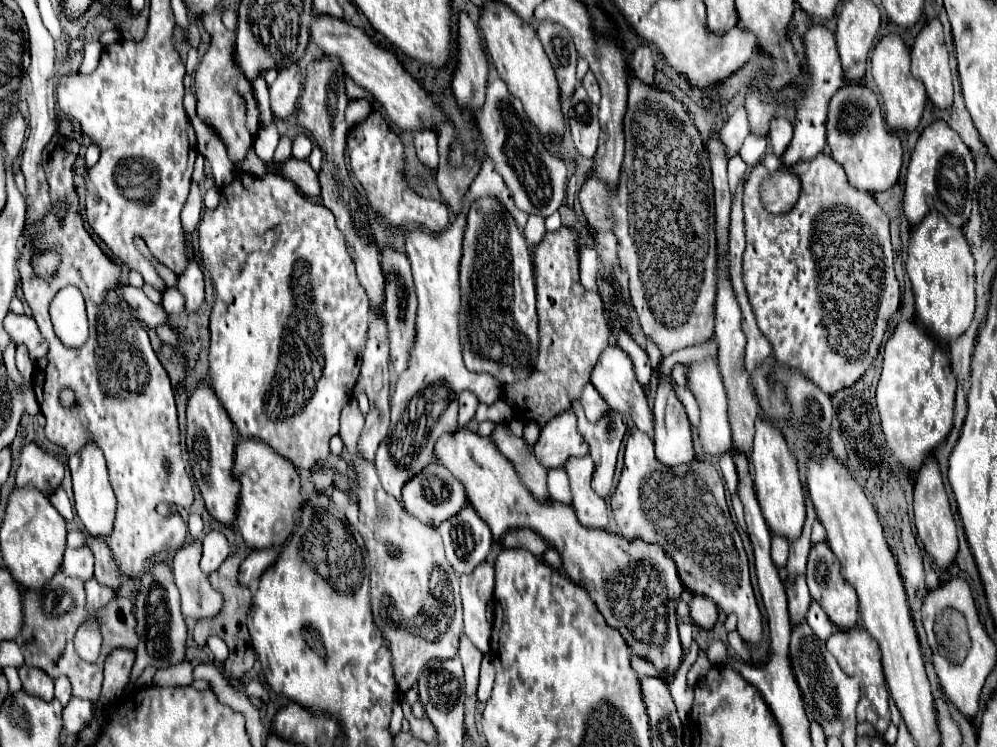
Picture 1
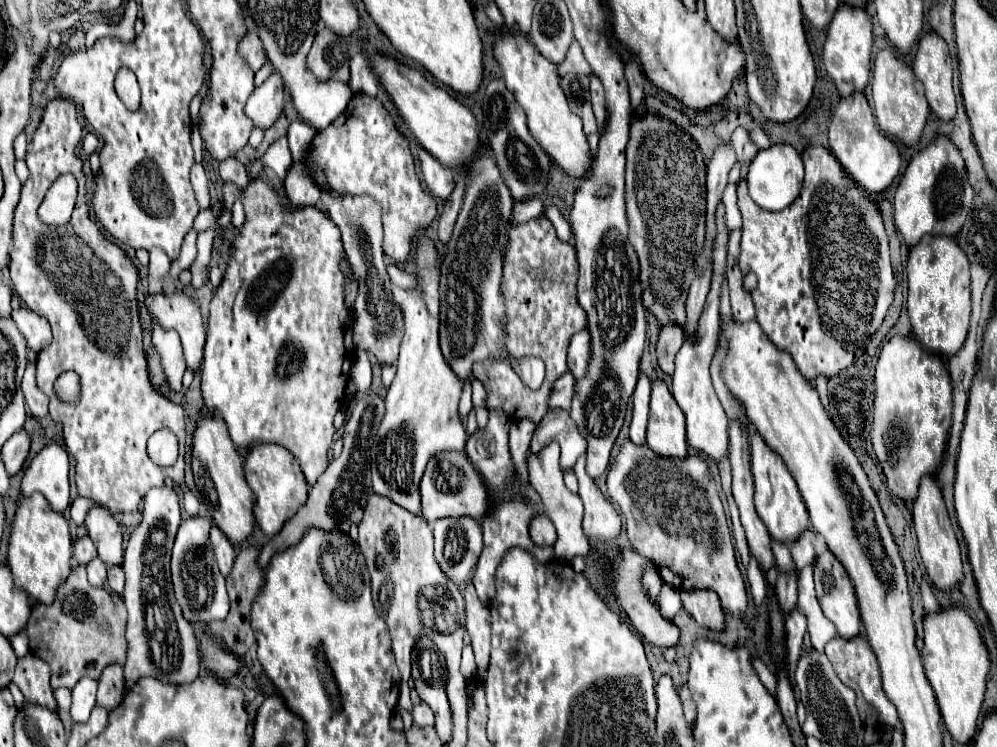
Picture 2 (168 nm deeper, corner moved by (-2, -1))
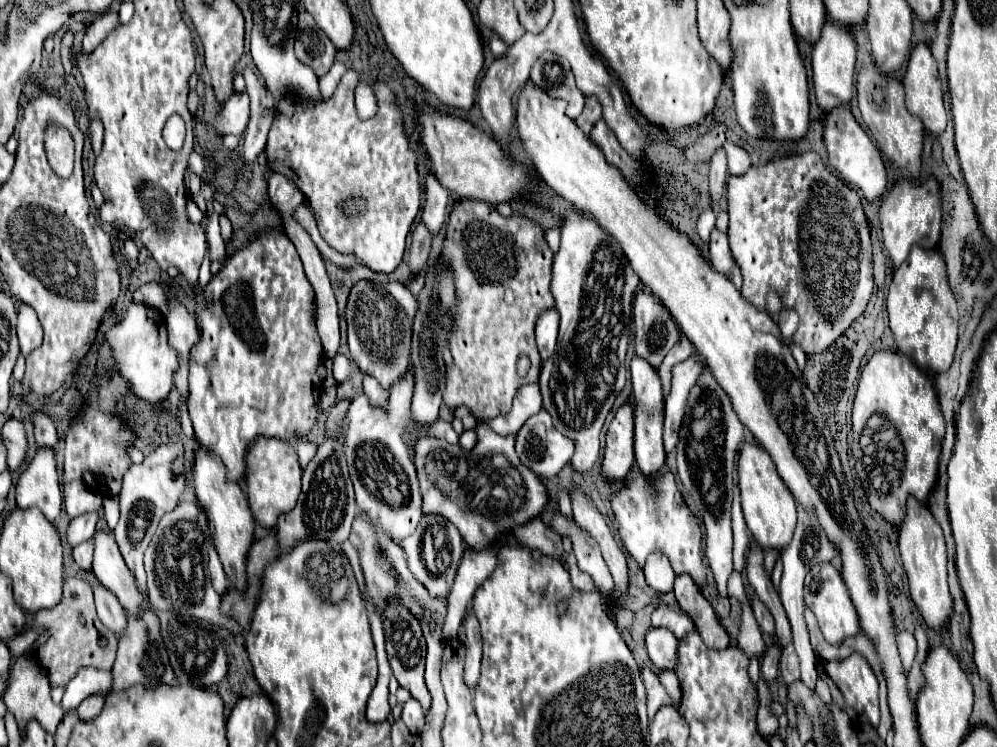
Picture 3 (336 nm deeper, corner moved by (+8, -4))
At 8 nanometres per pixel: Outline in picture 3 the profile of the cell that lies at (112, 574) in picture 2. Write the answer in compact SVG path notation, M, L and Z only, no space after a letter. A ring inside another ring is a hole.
M99 583L93 585L93 591L95 591L95 605L97 605L97 615L101 623L105 623L105 627L109 627L115 633L115 637L121 637L127 627L125 609L115 599L115 595L105 587L101 587Z

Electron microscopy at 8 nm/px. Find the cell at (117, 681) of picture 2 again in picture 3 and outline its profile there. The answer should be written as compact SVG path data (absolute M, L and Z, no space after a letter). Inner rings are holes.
M93 695L89 699L85 699L79 707L77 707L77 713L79 713L79 719L81 721L89 721L93 717L97 717L103 709L103 703L105 703L105 697L103 695Z

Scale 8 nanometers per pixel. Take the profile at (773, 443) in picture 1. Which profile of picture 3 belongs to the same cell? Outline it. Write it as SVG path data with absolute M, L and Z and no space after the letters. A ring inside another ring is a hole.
M745 443L739 451L739 461L737 461L737 475L739 475L739 489L741 489L741 507L745 515L745 523L755 539L755 543L761 549L785 549L795 523L797 523L797 507L791 491L779 477L775 463L771 455L759 447L759 445L749 445Z

